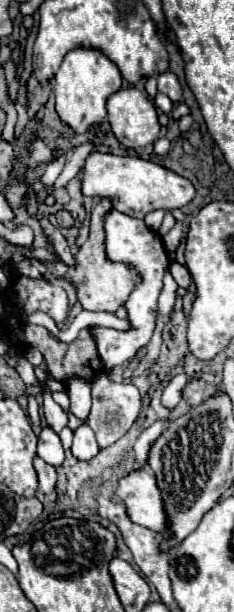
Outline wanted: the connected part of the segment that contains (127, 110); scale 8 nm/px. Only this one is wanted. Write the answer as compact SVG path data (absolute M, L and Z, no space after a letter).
M136 87L118 89L108 97L108 123L116 139L130 149L152 145L158 139L160 123L154 103Z

